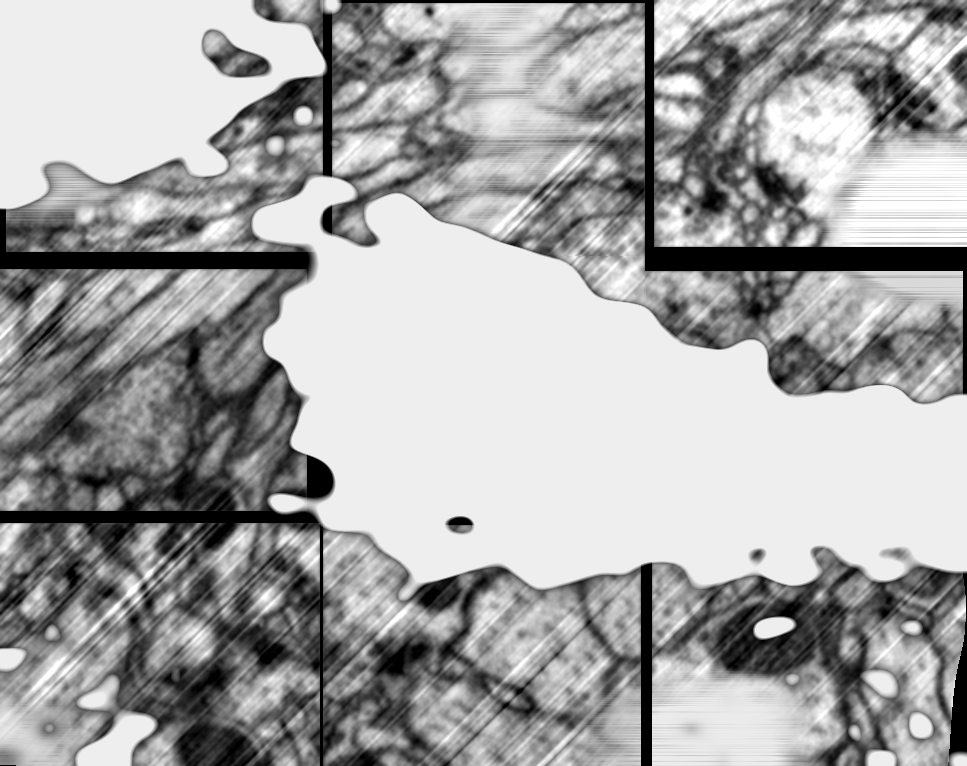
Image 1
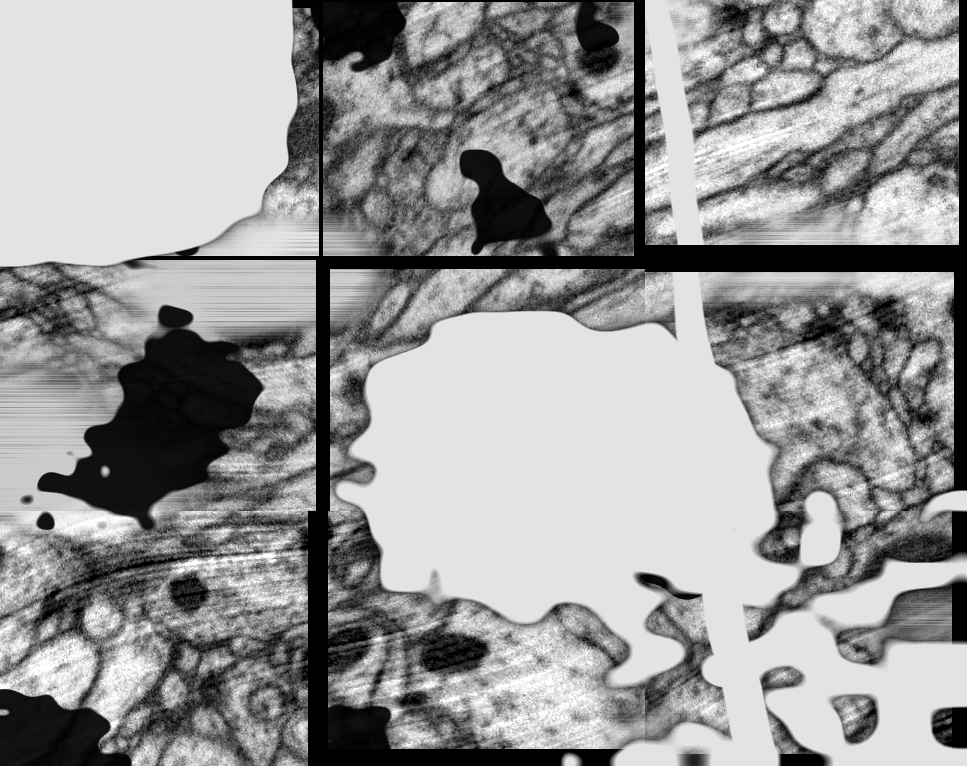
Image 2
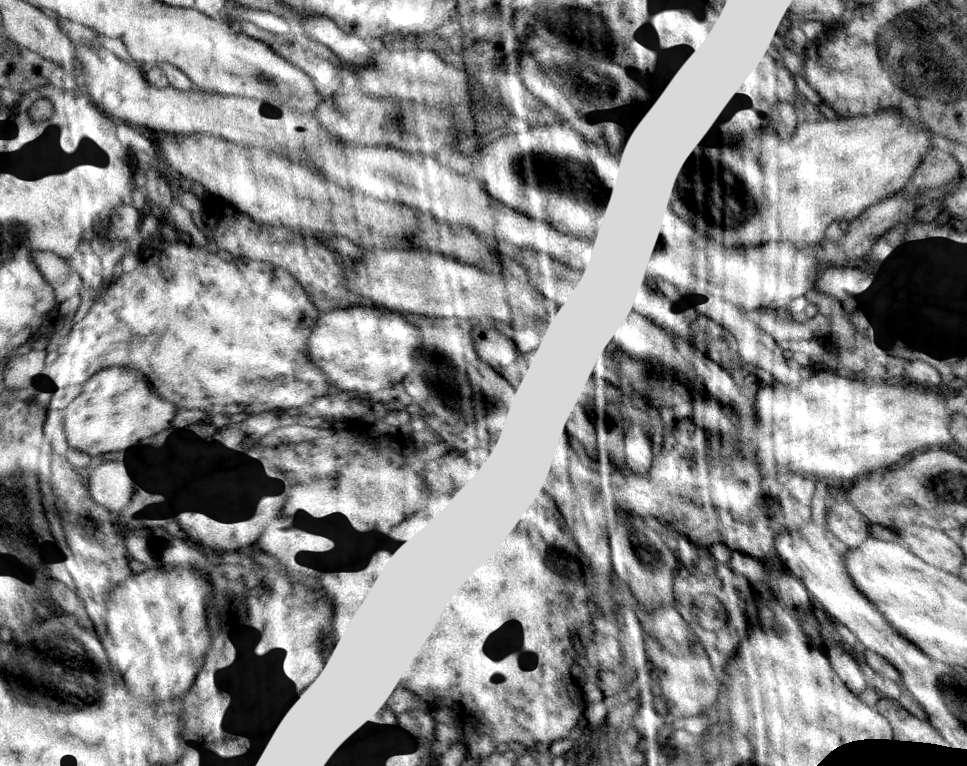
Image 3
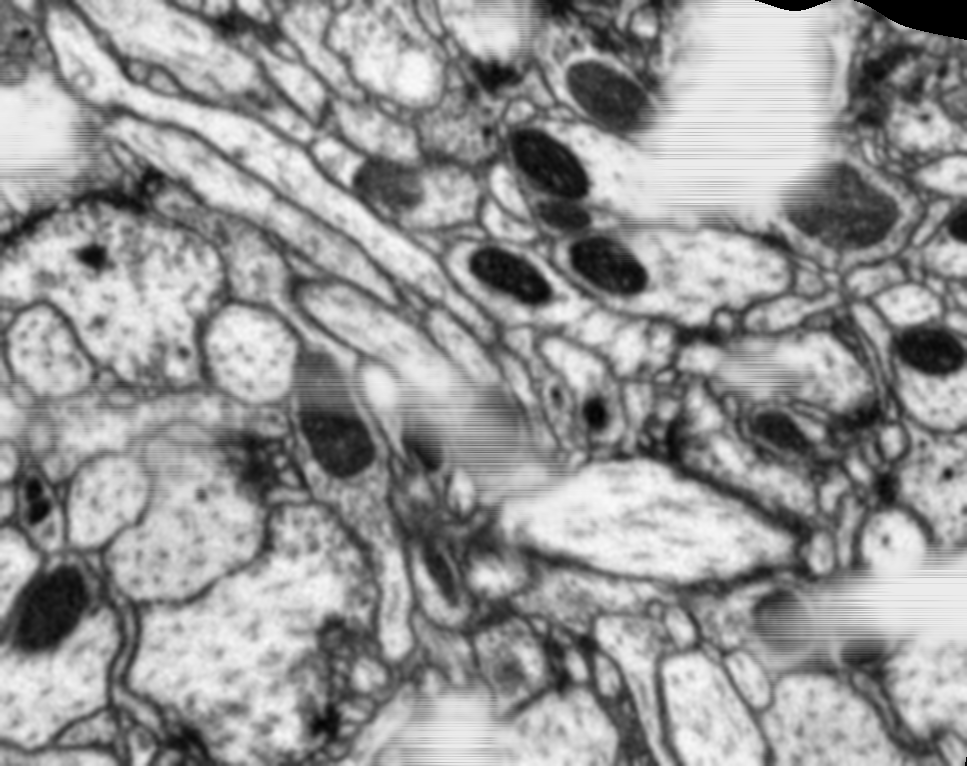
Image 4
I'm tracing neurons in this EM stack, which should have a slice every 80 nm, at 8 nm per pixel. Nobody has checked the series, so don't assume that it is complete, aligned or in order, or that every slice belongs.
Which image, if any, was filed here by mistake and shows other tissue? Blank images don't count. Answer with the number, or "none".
none

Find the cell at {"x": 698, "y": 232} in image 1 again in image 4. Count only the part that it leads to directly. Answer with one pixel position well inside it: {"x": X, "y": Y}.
{"x": 136, "y": 289}

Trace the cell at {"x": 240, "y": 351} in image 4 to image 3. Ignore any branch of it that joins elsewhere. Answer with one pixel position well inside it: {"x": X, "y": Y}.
{"x": 365, "y": 347}

